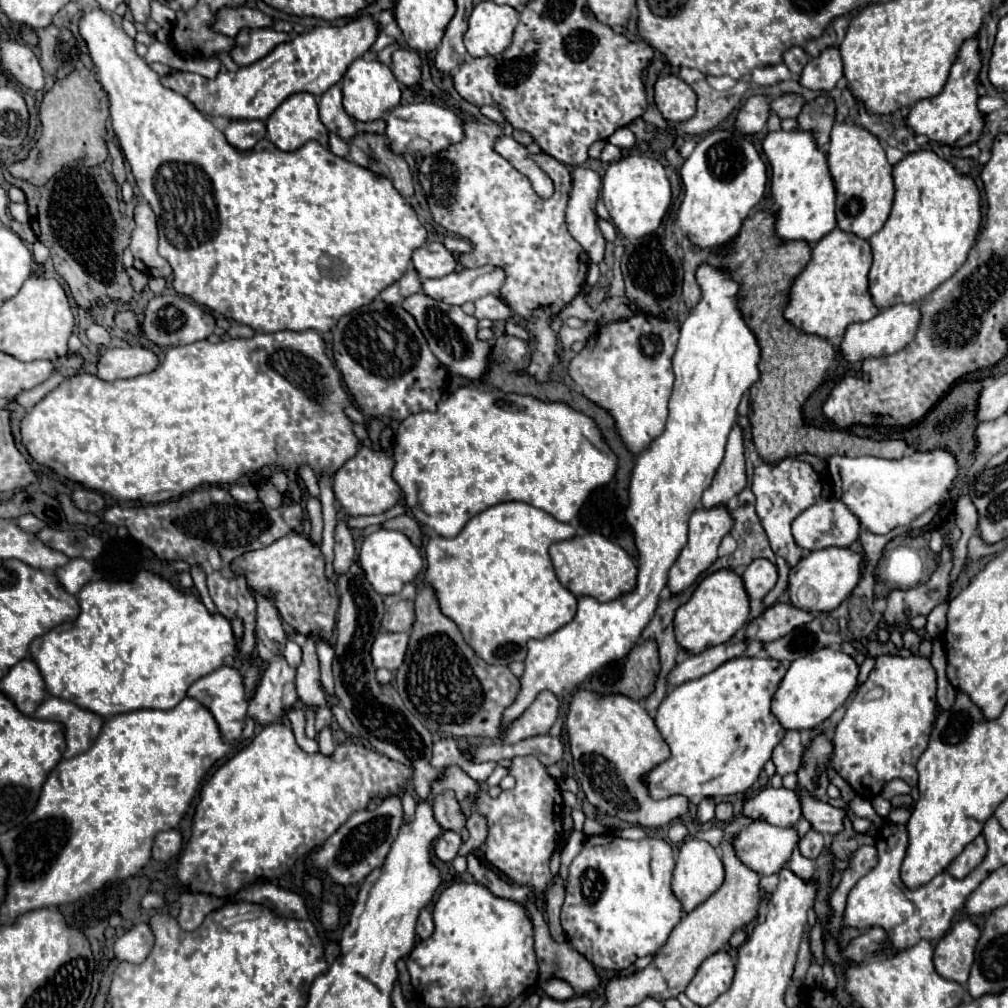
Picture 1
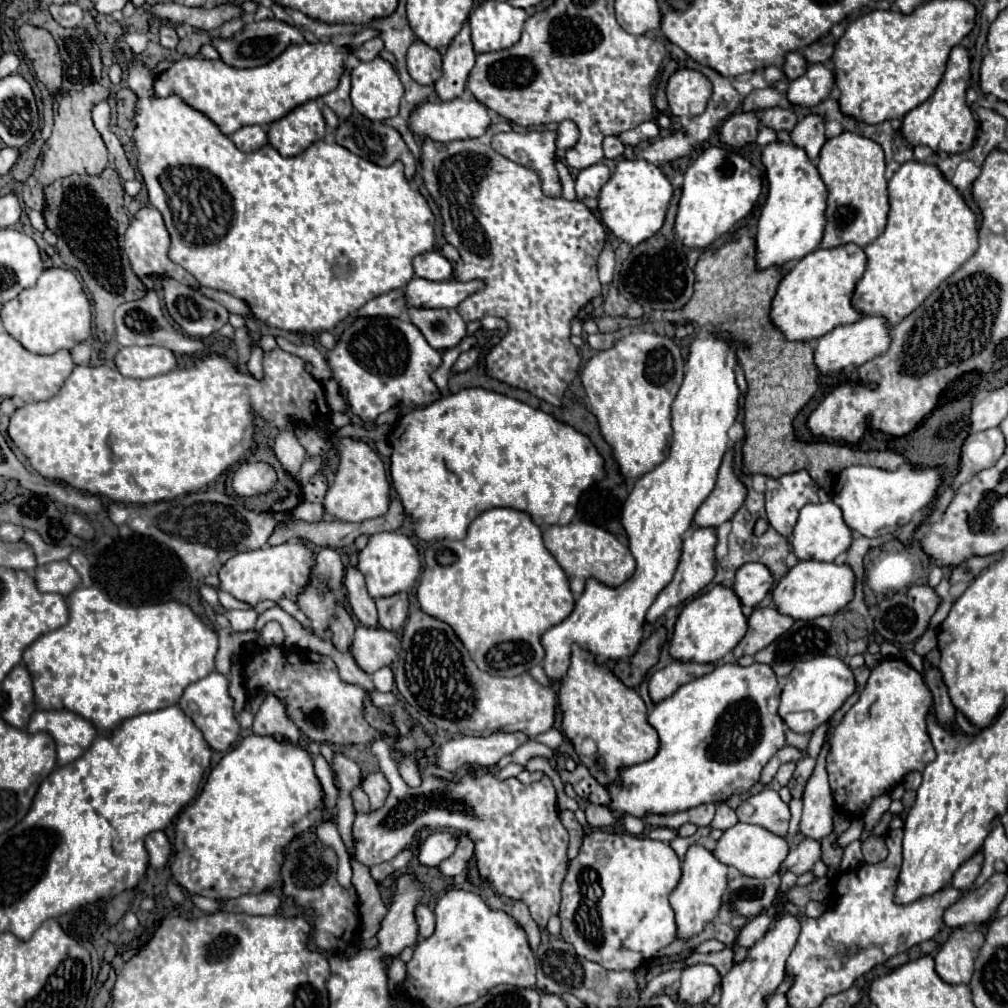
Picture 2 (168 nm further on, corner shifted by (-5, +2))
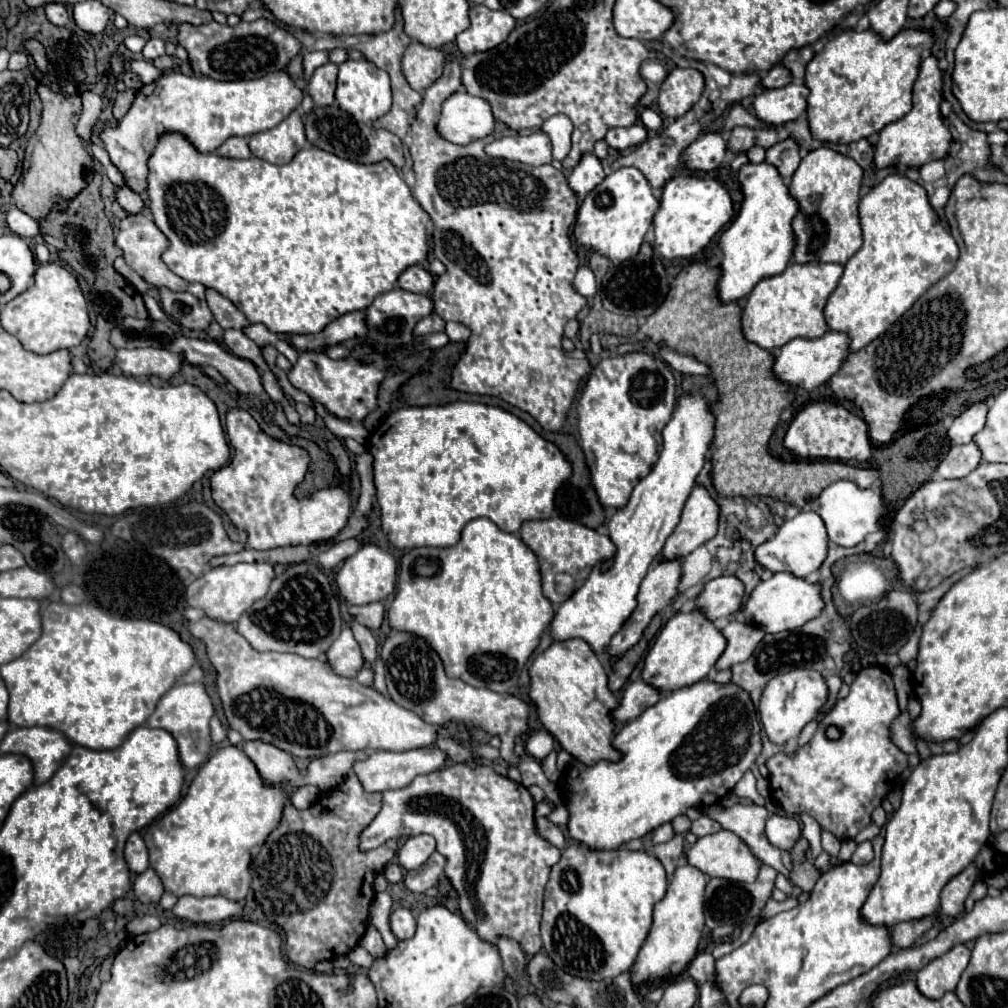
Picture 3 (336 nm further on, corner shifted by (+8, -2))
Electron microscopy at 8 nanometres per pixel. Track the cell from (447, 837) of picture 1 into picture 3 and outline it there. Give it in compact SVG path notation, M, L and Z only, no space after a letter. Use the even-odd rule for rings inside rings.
M415 835L407 837L407 841L397 853L397 859L403 869L411 871L421 867L431 857L433 851L435 851L435 839L431 835Z

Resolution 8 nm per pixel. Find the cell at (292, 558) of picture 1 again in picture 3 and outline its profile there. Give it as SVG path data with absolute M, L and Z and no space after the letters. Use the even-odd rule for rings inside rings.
M237 563L233 567L215 567L197 577L185 591L189 607L205 611L205 615L219 623L237 623L243 611L247 611L257 599L265 597L273 581L273 565L269 563Z

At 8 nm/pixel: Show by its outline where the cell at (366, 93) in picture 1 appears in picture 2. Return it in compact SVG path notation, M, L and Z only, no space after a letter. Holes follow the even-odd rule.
M376 57L368 63L360 63L350 71L352 75L352 105L358 113L370 121L384 121L398 113L404 87L394 67Z

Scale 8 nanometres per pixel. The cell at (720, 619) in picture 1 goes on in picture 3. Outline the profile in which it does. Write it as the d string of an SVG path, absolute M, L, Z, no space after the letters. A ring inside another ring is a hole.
M701 611L677 613L663 625L655 643L651 645L645 657L641 679L647 685L653 685L659 693L693 685L707 677L715 661L721 657L725 645L727 641L721 635L721 631L717 631L715 625Z

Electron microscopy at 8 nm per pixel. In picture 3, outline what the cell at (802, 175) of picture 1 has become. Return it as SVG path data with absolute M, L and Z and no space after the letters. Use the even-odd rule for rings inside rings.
M747 163L741 167L737 179L741 183L743 203L735 221L719 237L721 275L717 281L717 293L725 305L745 299L761 279L783 273L791 263L795 247L791 221L799 209L781 175L769 163Z

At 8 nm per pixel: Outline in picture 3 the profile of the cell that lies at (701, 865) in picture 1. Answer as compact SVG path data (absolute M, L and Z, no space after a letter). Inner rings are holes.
M691 865L677 867L673 881L667 887L667 895L655 905L653 927L631 967L633 985L659 981L663 977L677 977L691 963L691 959L697 953L697 945L705 927L705 919L703 919L705 885L707 885L707 877L699 869Z

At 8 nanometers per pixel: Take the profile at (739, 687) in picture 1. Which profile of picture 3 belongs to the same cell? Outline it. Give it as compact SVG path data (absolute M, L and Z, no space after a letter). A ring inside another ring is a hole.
M699 681L695 685L665 693L657 705L629 721L613 737L611 745L621 753L617 763L597 761L587 767L573 759L557 781L569 811L569 837L587 849L619 849L631 839L641 839L659 825L673 821L689 807L703 809L729 795L735 783L761 753L761 725L749 695L741 687L733 683L719 685L713 681Z

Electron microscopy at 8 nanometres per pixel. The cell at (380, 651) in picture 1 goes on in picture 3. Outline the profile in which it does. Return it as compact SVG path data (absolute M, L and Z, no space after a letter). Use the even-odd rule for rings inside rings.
M345 627L341 631L341 635L329 647L325 657L327 657L327 663L331 665L331 669L341 677L355 677L357 671L365 663L361 649L359 649L357 641L353 639L353 633L349 627Z

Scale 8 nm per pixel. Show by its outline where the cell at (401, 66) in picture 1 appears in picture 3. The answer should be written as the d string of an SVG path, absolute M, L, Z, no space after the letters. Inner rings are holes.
M411 41L401 61L403 75L415 91L423 93L429 85L433 85L433 81L441 77L447 59L449 55L443 49L425 47L419 41Z

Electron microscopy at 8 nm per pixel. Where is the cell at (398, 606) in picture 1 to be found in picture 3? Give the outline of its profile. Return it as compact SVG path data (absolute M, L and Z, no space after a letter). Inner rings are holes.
M369 603L369 605L361 605L361 607L349 607L349 615L357 623L369 627L371 631L377 631L383 623L385 607L383 607L383 603Z

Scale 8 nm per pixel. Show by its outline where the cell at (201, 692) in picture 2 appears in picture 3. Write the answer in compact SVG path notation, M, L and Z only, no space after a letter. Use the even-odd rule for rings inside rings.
M201 683L191 685L173 685L157 703L153 715L147 719L147 727L165 729L177 741L179 761L185 769L199 767L207 761L211 751L211 737L209 737L209 719L213 717L213 705L205 687Z

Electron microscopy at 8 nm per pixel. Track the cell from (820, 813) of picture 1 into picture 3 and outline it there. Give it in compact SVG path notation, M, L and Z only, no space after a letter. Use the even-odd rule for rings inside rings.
M771 815L765 825L765 835L769 843L775 845L779 851L789 851L801 837L801 825L795 817Z

